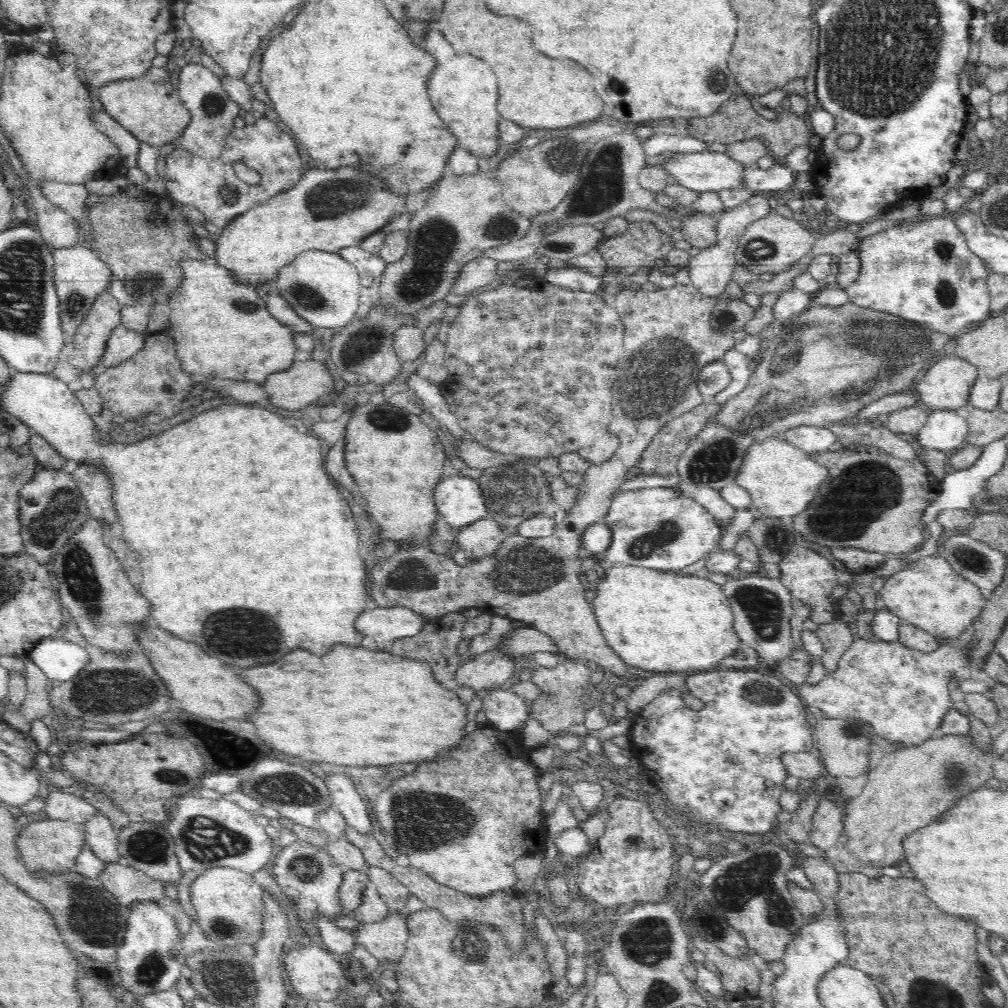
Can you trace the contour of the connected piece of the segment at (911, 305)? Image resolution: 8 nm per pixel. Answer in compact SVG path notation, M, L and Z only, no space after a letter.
M938 216L917 223L895 225L864 237L856 251L861 271L858 278L846 288L849 302L874 312L901 316L932 332L947 334L952 339L965 332L968 324L983 321L992 315L991 296L985 279L992 270L968 248L963 232L952 219Z

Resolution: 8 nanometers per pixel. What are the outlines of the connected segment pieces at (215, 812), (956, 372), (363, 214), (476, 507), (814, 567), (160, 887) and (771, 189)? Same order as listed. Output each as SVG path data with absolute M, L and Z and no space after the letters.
M179 797L176 814L167 818L167 831L172 836L178 865L185 875L188 872L201 876L210 868L224 866L252 874L267 868L277 851L276 842L266 834L265 827L258 825L254 814L235 802L203 797Z
M946 350L913 390L919 402L933 410L956 411L970 404L968 396L979 374L977 366Z
M317 165L302 174L296 186L236 216L222 229L222 232L216 235L216 264L231 271L238 282L255 287L262 283L272 284L280 269L304 251L324 250L338 253L348 246L359 246L364 238L386 227L407 211L407 195L397 195L388 187L383 180L362 169L324 169Z
M460 474L444 478L433 496L437 512L454 529L460 530L488 516L477 479Z
M795 544L778 565L777 577L779 581L791 592L791 596L810 606L809 618L812 621L819 625L839 618L836 609L837 603L831 603L828 598L832 594L832 590L836 588L838 571L832 567L826 557L810 550L810 547L806 548L801 544L799 546Z
M120 862L108 863L98 879L115 900L126 908L140 902L167 906L164 883Z
M776 163L769 169L760 169L755 164L744 169L742 188L752 191L753 194L774 195L777 191L794 185L796 179L793 172L782 163Z

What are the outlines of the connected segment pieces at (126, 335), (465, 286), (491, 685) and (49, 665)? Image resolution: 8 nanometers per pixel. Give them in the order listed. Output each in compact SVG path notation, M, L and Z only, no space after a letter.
M122 324L118 325L107 340L100 362L106 368L118 366L121 362L134 356L143 347L147 336L146 333L134 332Z
M481 255L467 262L456 277L451 292L459 295L471 295L478 289L493 286L498 280L496 265L498 260Z
M499 647L488 650L484 654L478 654L474 659L465 659L455 674L454 684L471 688L474 692L486 689L492 690L505 687L512 682L516 676L515 658L510 654L504 654Z
M53 636L37 642L28 655L52 684L76 678L89 661L89 652L84 647Z

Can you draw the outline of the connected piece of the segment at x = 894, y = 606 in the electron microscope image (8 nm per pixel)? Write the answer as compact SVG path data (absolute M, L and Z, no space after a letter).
M935 555L894 573L886 579L879 594L885 608L902 622L917 626L940 640L956 639L972 620L976 620L987 602L977 586L956 574L945 558L935 558Z

